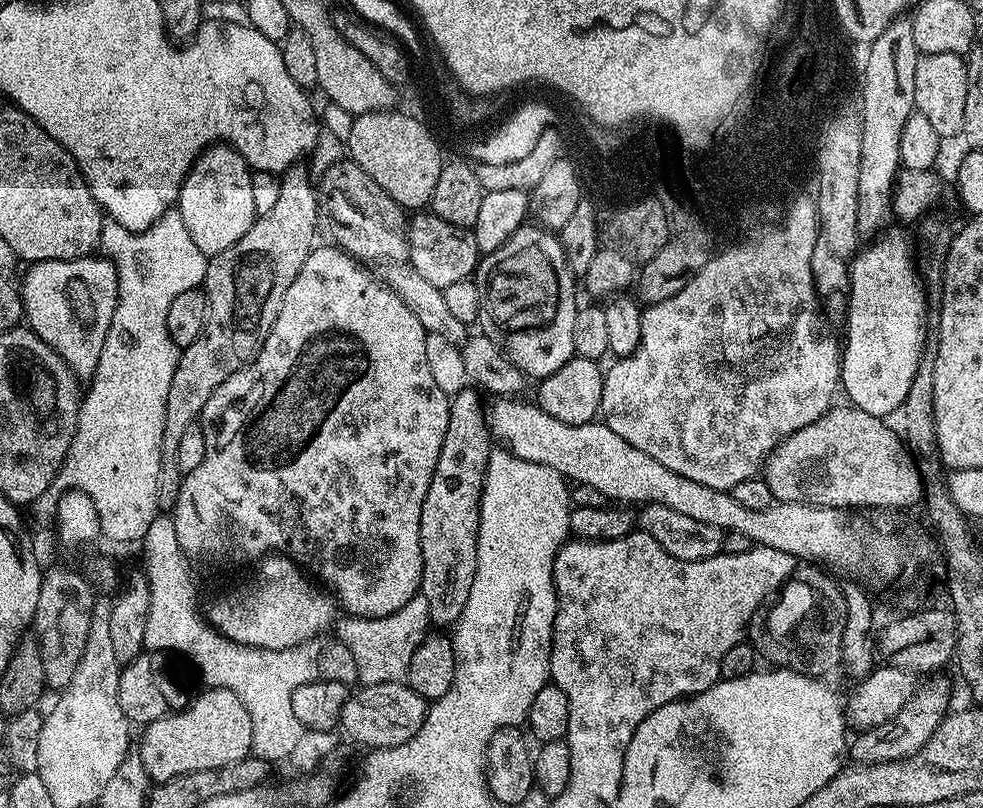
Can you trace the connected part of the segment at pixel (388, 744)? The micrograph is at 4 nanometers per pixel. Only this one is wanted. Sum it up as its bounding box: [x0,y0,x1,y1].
[340,683,429,749]

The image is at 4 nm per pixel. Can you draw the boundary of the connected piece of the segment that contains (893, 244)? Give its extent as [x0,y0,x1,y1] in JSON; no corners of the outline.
[840,227,928,418]

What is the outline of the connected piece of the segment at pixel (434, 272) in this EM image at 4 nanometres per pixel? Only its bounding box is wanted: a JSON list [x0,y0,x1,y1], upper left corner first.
[407,210,482,290]

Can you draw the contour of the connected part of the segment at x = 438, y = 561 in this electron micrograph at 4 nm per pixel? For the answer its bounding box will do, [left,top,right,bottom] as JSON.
[419,386,494,630]

